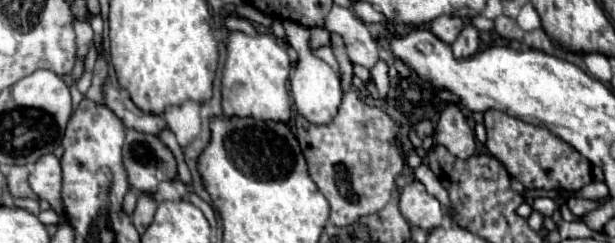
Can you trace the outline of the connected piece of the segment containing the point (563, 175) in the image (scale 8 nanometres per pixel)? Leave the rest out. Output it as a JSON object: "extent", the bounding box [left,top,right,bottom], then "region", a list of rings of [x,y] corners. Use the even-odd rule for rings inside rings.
{"extent":[484,111,592,191],"region":[[[486,111],[484,125],[488,133],[488,151],[504,163],[508,173],[518,179],[526,189],[564,189],[578,191],[592,181],[592,165],[580,155],[572,145],[562,141],[558,135],[550,133],[546,127],[536,127],[524,123],[522,119],[510,117],[500,111]]]}

